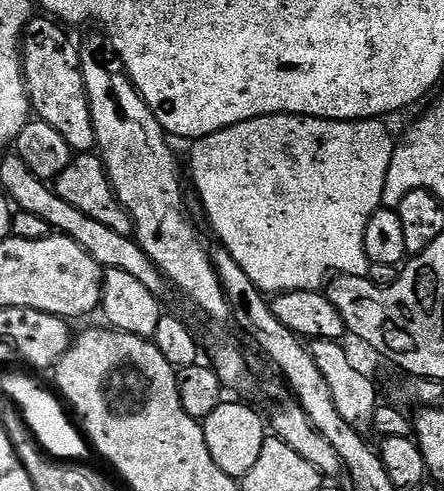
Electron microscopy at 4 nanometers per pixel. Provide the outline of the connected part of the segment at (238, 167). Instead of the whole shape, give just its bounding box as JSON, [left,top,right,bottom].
[187,113,395,295]

